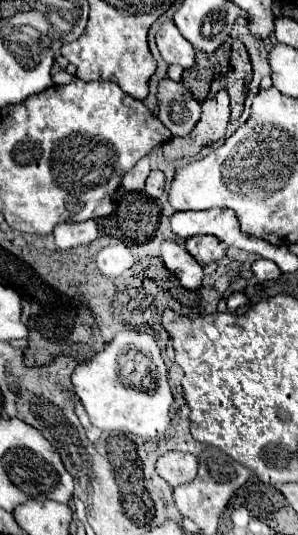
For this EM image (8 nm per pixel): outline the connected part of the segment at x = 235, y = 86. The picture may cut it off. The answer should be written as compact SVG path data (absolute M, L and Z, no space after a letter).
M240 40L232 42L232 56L230 56L230 70L212 82L212 94L226 90L230 94L230 104L232 104L232 116L230 120L236 122L242 114L248 84L252 80L252 66L248 52Z

